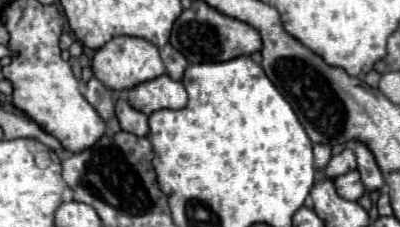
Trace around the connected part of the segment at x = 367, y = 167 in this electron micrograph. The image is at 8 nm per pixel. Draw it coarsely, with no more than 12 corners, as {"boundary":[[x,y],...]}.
{"boundary":[[360,141],[352,145],[366,193],[384,187],[374,155]]}

